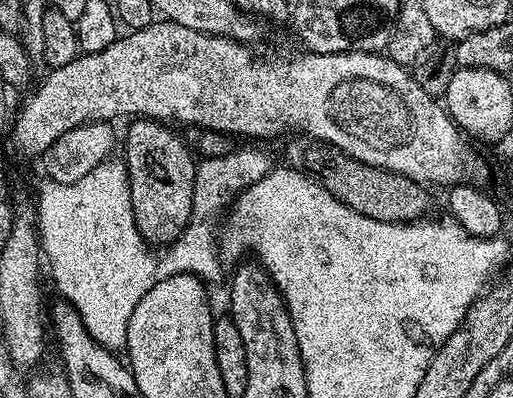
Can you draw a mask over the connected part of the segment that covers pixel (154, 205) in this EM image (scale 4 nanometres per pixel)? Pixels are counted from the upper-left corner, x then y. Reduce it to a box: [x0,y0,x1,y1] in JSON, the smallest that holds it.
[122,117,198,244]

